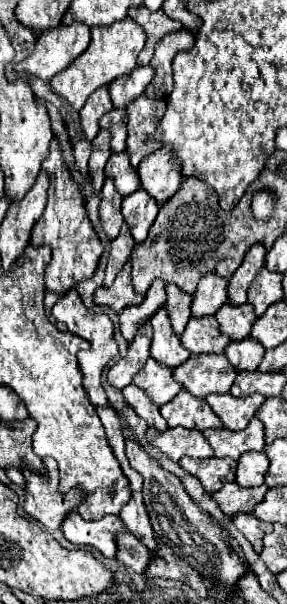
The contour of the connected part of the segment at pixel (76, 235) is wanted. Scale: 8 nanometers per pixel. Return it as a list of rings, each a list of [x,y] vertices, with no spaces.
[[[52,139],[52,143],[50,143],[50,153],[42,163],[42,171],[48,173],[48,177],[50,177],[48,205],[32,229],[30,245],[32,247],[48,245],[52,249],[52,261],[46,267],[46,289],[56,295],[64,295],[70,289],[74,289],[76,283],[88,279],[88,275],[92,275],[92,271],[96,271],[98,259],[100,259],[104,247],[88,221],[88,215],[84,211],[84,199],[80,195],[78,185],[72,181],[70,173],[64,167],[64,161],[60,155],[60,145],[56,139]]]

